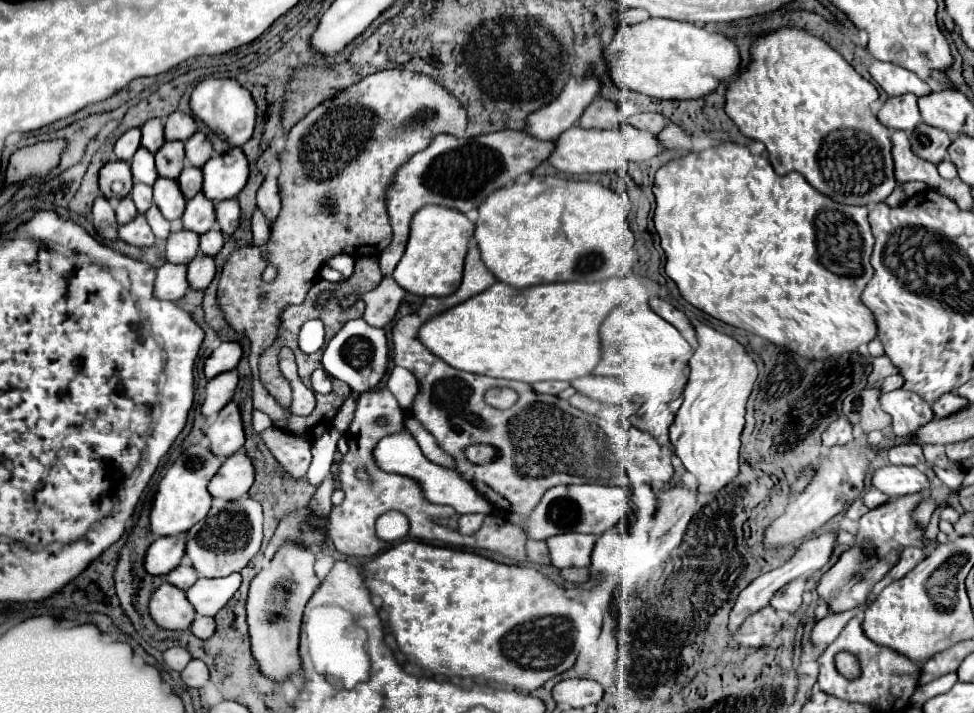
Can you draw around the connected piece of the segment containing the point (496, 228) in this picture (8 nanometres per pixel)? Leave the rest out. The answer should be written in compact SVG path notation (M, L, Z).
M531 177L527 183L513 183L509 187L493 191L481 205L479 205L479 227L475 223L475 241L479 235L479 251L481 259L487 265L487 269L497 277L497 281L503 281L511 287L531 287L539 283L553 283L553 281L603 281L617 273L623 259L629 255L633 247L633 233L629 229L629 199L617 195L613 189L607 189L593 181L567 181L561 177Z

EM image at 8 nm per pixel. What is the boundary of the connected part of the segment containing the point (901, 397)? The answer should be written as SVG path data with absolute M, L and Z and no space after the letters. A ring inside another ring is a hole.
M903 389L883 393L881 407L893 417L891 427L895 427L895 435L901 439L913 439L917 431L935 417L929 403L925 403L919 395Z

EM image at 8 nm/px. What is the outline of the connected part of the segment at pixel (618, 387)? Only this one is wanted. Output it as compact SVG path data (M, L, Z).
M587 375L585 379L573 379L571 383L579 393L611 405L621 405L625 399L625 387L617 377L595 377Z

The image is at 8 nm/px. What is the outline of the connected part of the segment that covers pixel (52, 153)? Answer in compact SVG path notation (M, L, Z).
M47 141L15 151L11 155L7 169L7 183L27 179L29 175L49 173L59 163L63 149L65 149L65 141Z

